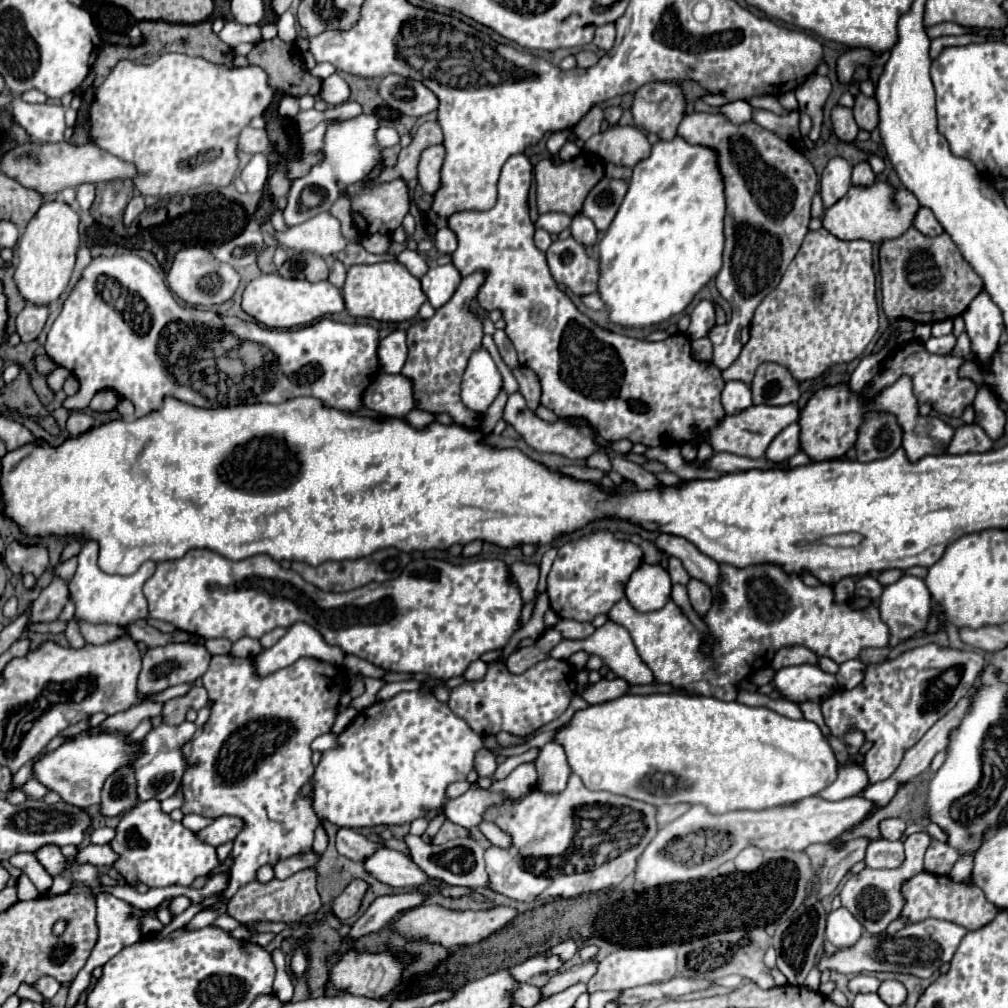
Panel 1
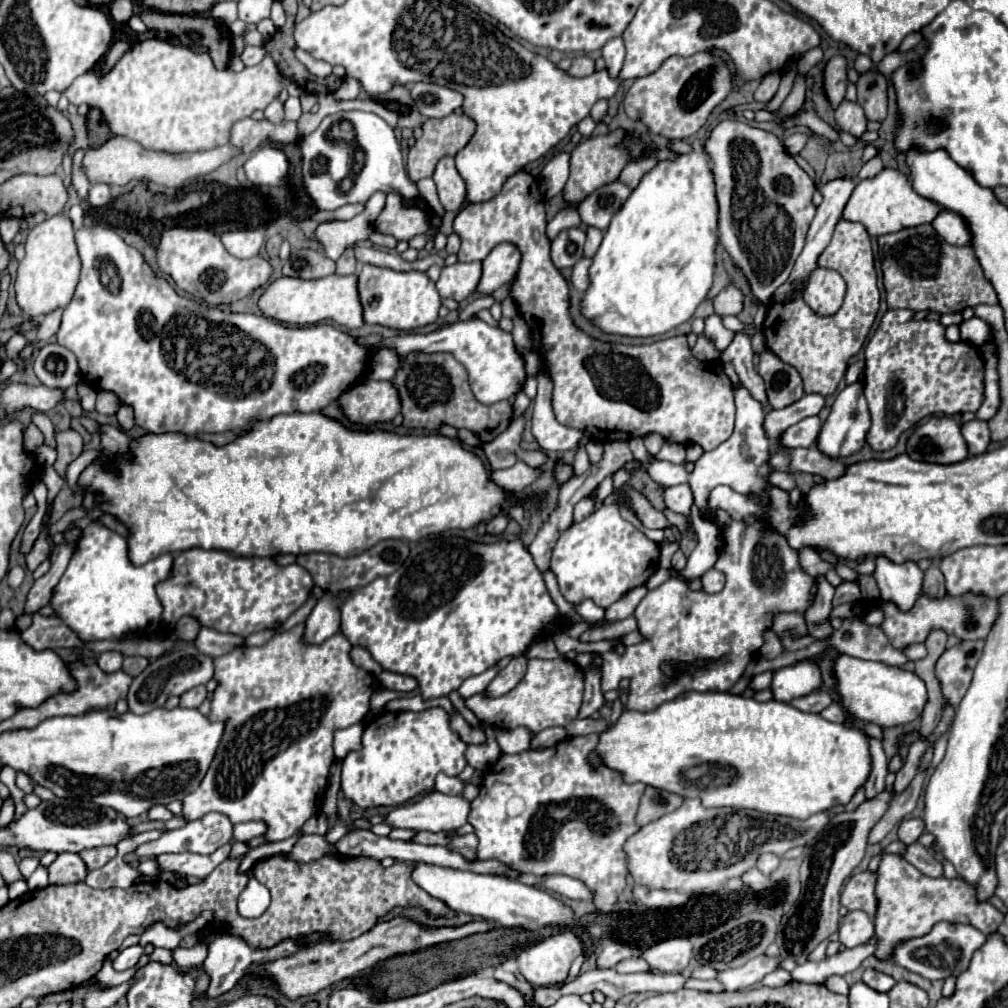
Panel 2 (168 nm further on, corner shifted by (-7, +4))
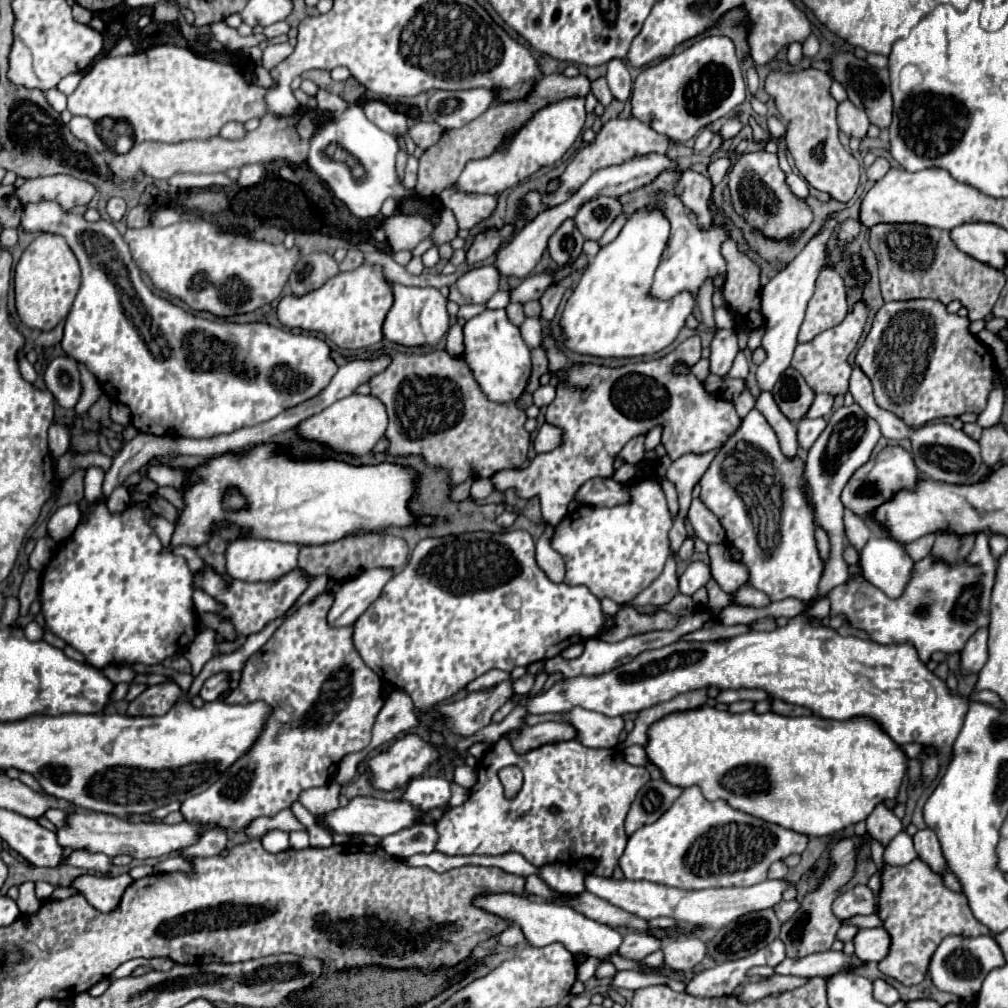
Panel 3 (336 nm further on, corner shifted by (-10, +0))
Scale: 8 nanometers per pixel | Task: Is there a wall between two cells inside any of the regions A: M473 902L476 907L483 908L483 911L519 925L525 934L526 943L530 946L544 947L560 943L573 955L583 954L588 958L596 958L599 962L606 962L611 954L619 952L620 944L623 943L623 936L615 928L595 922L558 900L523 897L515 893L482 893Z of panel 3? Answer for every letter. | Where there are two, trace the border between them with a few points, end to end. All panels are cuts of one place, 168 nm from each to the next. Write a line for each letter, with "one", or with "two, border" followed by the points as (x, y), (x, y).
A: one

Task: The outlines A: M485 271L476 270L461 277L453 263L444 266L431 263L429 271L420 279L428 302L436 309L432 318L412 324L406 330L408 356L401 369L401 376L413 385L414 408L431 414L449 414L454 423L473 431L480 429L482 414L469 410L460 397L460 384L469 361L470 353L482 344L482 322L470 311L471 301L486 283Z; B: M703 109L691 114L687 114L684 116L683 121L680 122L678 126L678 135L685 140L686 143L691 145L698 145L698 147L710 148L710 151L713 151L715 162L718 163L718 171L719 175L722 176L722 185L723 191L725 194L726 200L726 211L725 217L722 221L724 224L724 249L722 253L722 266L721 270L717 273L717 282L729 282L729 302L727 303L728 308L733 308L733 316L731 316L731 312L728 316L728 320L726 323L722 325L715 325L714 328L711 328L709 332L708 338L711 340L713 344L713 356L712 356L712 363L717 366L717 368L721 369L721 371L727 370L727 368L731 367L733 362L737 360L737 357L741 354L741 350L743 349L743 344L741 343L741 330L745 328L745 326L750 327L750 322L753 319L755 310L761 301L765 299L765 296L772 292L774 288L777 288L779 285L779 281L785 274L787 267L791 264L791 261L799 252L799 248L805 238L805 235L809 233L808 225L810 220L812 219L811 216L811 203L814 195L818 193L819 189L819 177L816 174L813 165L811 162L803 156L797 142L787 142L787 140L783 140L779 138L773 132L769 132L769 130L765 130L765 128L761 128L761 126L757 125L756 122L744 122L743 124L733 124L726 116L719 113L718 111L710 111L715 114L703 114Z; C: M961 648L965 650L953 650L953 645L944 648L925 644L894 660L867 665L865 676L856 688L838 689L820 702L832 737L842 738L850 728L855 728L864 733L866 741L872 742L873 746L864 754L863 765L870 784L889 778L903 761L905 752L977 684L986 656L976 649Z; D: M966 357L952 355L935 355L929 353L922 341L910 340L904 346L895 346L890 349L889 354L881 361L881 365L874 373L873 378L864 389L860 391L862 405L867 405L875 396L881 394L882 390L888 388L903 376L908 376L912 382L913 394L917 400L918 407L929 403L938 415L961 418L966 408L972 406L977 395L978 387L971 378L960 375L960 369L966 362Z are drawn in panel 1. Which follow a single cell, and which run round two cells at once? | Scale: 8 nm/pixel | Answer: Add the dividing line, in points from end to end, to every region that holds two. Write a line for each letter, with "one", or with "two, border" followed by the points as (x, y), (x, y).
A: two, border (462, 277), (451, 297), (436, 309)
B: one
C: one
D: one

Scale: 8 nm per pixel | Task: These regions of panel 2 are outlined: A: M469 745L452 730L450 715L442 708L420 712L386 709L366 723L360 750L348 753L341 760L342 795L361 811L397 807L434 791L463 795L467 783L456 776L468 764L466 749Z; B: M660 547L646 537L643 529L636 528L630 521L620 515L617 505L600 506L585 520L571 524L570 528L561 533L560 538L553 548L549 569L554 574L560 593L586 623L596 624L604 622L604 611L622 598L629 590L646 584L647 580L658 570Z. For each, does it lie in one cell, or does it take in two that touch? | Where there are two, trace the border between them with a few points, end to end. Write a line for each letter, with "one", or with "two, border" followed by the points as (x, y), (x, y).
A: two, border (455, 777), (441, 771), (435, 777), (433, 785), (435, 790)
B: two, border (574, 606), (584, 599), (591, 599), (604, 609)

